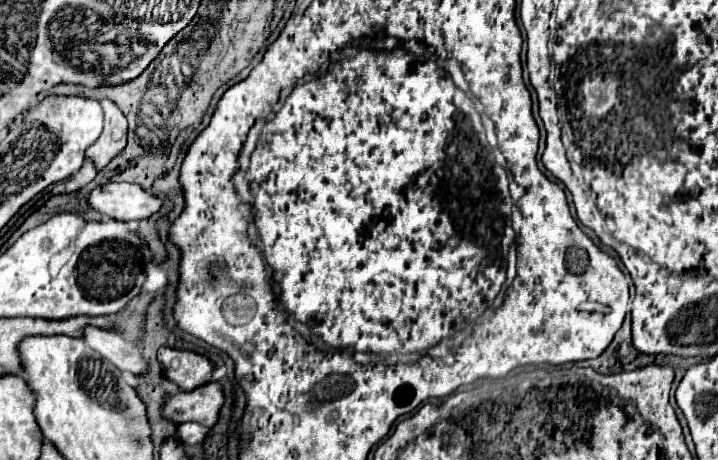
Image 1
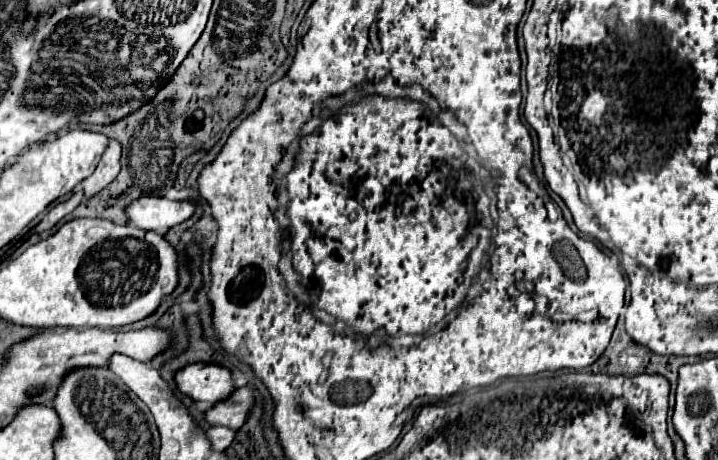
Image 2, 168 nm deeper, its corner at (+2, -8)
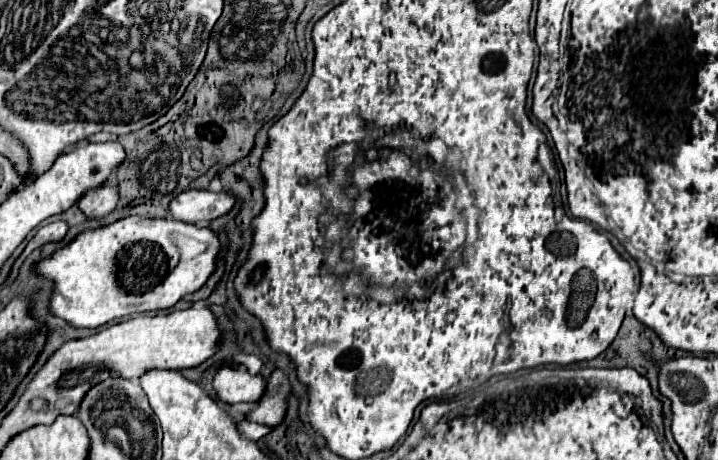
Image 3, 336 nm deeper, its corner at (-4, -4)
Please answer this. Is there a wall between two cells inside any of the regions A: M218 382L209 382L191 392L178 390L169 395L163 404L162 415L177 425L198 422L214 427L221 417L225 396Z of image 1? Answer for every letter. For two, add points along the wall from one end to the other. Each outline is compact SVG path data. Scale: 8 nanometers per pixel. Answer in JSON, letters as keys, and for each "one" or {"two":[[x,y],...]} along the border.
{"A":"one"}

